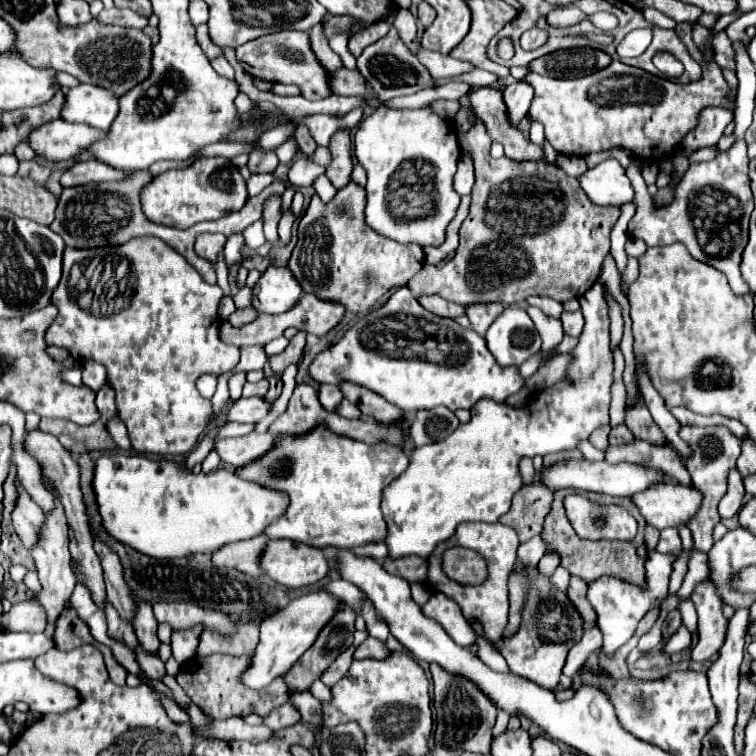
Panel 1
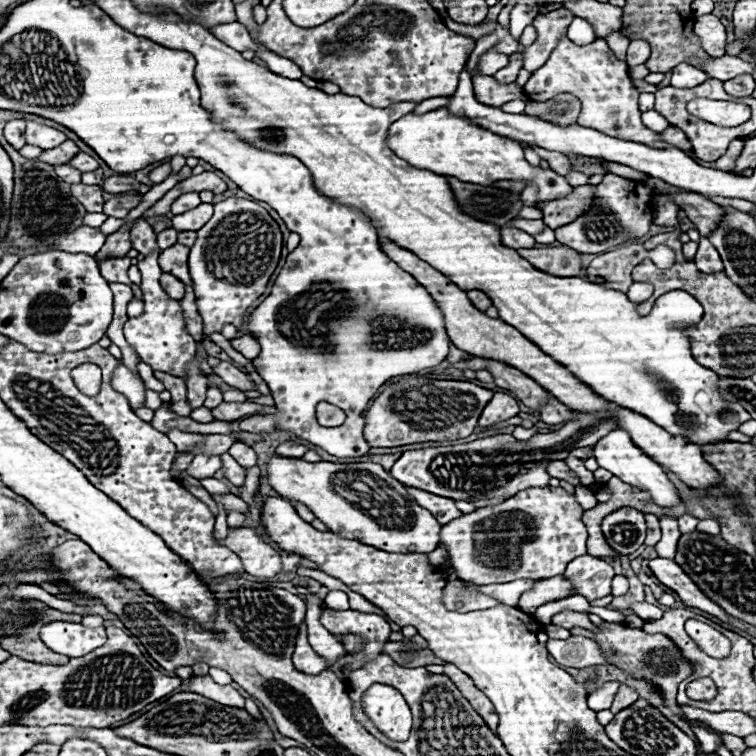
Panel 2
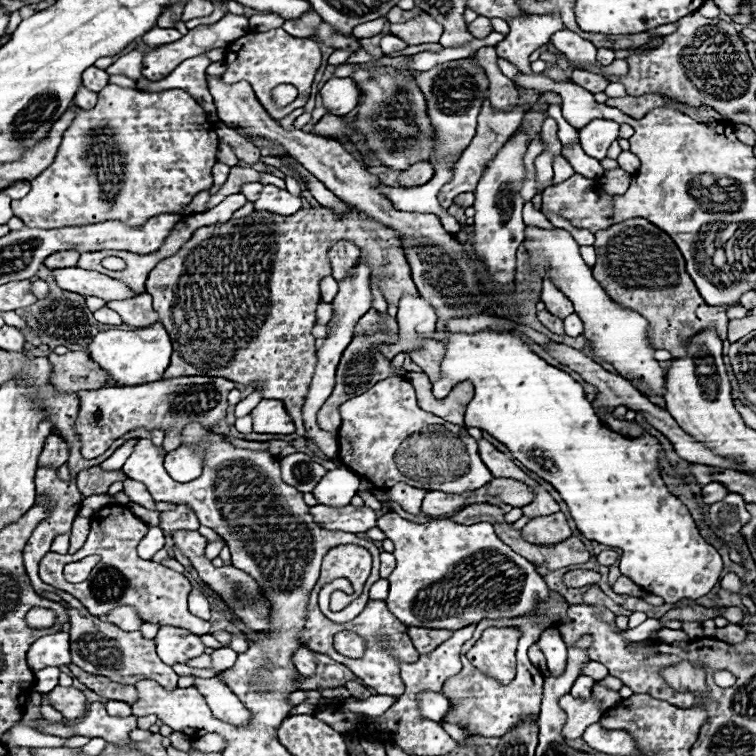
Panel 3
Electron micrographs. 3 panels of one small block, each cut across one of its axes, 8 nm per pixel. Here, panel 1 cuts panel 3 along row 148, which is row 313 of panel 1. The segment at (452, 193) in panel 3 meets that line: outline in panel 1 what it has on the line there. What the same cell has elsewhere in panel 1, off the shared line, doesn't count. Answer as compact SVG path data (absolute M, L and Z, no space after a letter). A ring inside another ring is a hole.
M488 302L488 304L468 304L466 306L466 316L470 320L470 326L474 332L478 332L480 336L486 334L486 330L490 328L490 324L494 322L494 318L504 310L504 306L500 302Z

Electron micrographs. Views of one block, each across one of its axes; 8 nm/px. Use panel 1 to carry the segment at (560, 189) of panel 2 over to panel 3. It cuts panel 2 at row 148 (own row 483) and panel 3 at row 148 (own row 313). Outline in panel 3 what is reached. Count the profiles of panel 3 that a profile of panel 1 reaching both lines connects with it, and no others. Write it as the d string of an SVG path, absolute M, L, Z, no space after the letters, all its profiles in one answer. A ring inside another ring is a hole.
M594 118L584 128L580 128L580 146L588 156L596 160L606 158L608 146L618 138L620 138L620 124L614 120Z

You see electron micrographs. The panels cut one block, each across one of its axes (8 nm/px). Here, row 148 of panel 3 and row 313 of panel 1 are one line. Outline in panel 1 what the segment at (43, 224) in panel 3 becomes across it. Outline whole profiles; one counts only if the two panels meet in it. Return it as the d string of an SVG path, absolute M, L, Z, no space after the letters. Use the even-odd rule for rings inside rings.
M132 238L122 246L88 250L82 256L78 248L66 248L64 274L52 292L58 316L46 330L46 344L66 348L76 362L94 360L106 368L106 382L116 392L118 414L128 428L134 452L184 454L194 448L210 416L210 400L198 394L196 380L202 374L230 372L240 358L240 350L224 344L218 336L220 298L220 286L202 282L198 272L160 238Z

